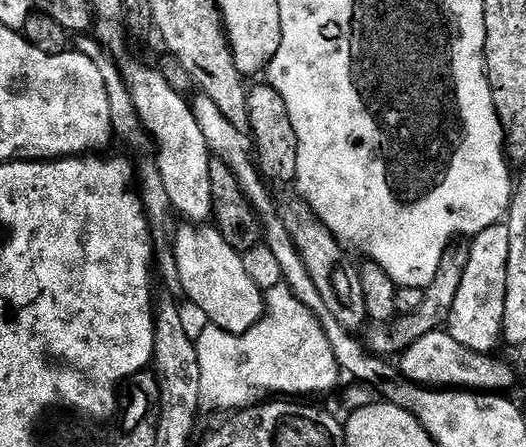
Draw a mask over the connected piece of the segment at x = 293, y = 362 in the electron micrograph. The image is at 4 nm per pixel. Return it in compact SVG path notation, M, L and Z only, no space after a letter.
M284 284L268 291L265 317L247 332L232 334L212 324L206 327L195 338L201 397L217 410L236 412L258 405L263 396L325 394L337 386L335 354L319 320Z

